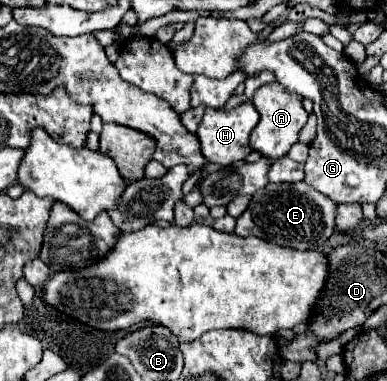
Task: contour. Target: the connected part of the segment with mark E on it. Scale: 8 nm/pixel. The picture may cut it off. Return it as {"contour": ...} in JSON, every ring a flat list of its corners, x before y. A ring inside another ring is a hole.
{"contour":[[306,182,294,184,268,184,266,188,252,194,250,206,242,216,236,218,234,234,246,238,256,236,266,242,274,242,284,248,294,250,314,250,326,244,326,240,334,234,334,218,336,204,322,196,318,190,310,188]]}

